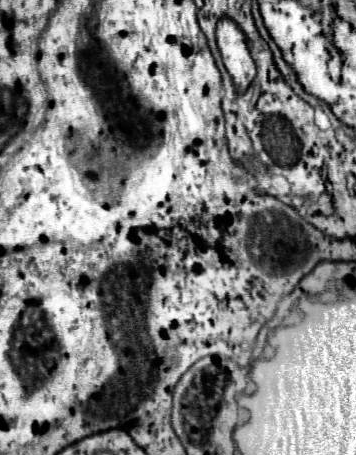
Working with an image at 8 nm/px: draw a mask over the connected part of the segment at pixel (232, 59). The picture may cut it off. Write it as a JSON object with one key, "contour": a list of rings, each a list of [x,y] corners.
{"contour":[[[223,16],[217,22],[217,46],[221,52],[223,64],[233,76],[235,84],[239,86],[239,90],[245,90],[249,82],[255,78],[257,68],[247,48],[245,32],[229,16]]]}

